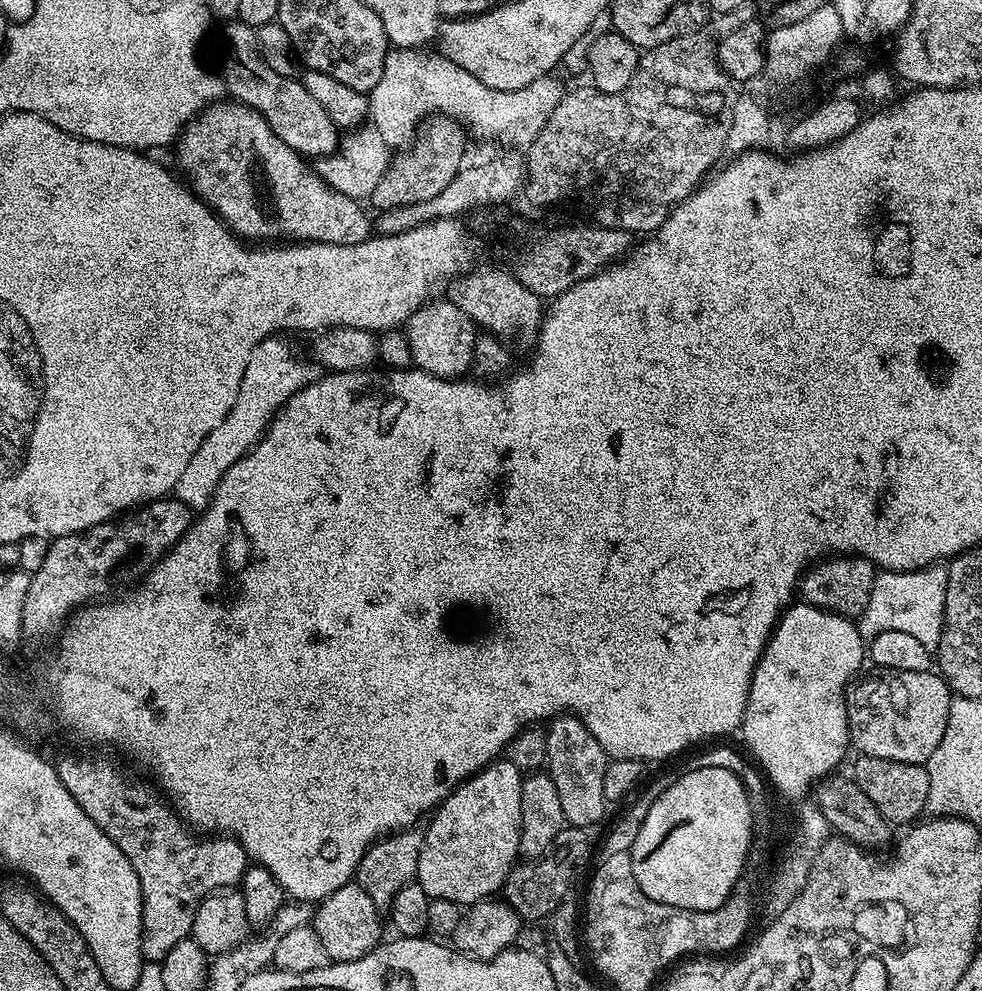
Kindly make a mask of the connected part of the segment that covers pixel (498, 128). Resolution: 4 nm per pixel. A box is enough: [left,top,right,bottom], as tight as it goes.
[367,50,566,150]

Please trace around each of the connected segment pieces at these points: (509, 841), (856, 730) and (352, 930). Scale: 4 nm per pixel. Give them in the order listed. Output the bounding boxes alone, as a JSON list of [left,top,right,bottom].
[[416,758,522,906],[846,670,954,765],[310,882,381,964]]

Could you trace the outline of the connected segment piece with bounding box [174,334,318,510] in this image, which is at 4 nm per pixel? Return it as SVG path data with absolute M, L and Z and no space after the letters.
M280 334L267 336L265 340L258 342L258 346L254 346L254 350L250 353L250 362L246 362L246 374L242 374L242 386L238 386L238 398L234 398L234 406L230 410L230 414L226 414L226 418L222 418L217 432L206 434L206 442L202 442L202 446L198 446L194 458L190 458L189 464L186 465L186 471L182 473L182 478L178 478L174 489L175 499L181 500L189 508L203 510L208 507L224 472L230 470L230 466L234 466L234 462L243 458L263 438L265 428L273 416L284 407L284 403L298 390L302 390L307 384L311 384L313 380L317 379L318 372L313 361L295 356L291 346L283 339L285 337Z

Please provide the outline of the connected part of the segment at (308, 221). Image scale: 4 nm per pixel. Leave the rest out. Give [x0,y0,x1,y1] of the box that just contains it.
[174,102,374,244]

